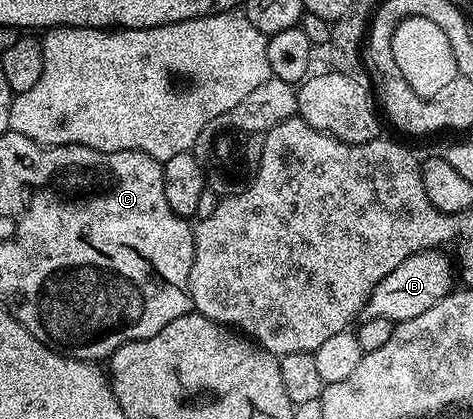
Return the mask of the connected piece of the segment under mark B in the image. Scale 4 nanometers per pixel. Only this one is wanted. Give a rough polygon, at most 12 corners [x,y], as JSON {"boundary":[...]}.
{"boundary":[[443,250],[405,258],[362,319],[417,318],[457,284]]}

